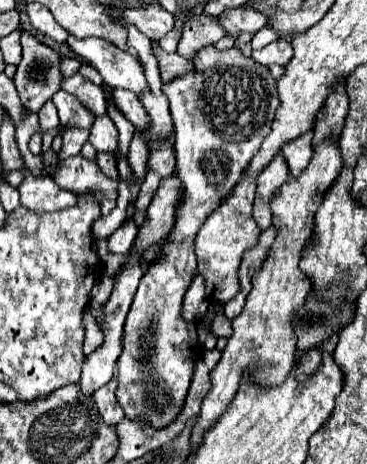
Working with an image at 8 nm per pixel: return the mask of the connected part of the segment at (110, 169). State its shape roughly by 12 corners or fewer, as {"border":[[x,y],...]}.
{"border":[[97,152],[97,166],[105,176],[117,180],[113,154]]}

